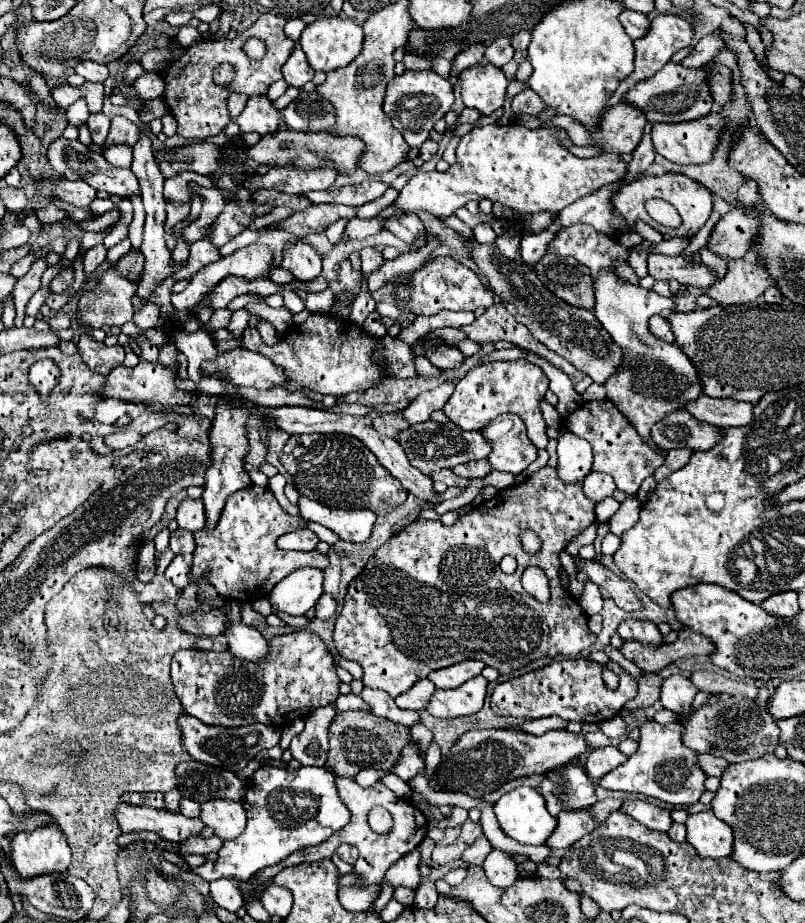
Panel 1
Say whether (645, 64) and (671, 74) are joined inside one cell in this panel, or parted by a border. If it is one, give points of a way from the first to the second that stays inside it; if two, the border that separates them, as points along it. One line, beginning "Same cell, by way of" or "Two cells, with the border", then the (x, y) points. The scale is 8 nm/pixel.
Two cells, with the border (623, 102), (632, 87), (644, 82), (646, 79), (650, 79), (662, 67), (665, 67), (666, 63), (671, 61)

